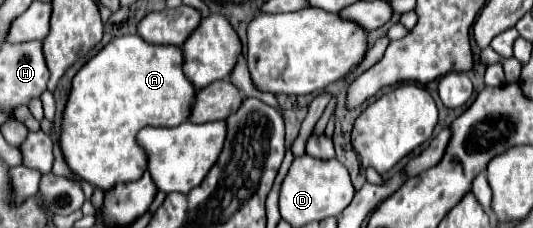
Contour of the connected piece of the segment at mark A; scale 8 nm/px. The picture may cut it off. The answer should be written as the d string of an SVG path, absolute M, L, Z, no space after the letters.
M122 35L102 47L74 75L60 123L60 149L72 173L104 191L118 183L136 181L146 171L146 153L136 143L142 127L174 127L188 119L196 89L182 73L182 49L172 45L150 45L138 35Z

